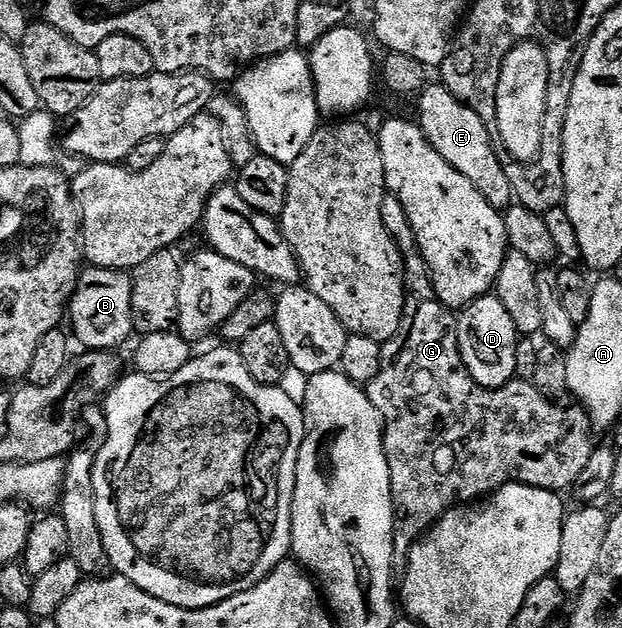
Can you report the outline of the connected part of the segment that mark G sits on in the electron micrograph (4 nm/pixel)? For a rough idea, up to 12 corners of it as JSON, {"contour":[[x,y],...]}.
{"contour":[[410,297],[364,390],[382,412],[392,569],[506,483],[573,488],[581,406],[481,387],[455,312]]}

